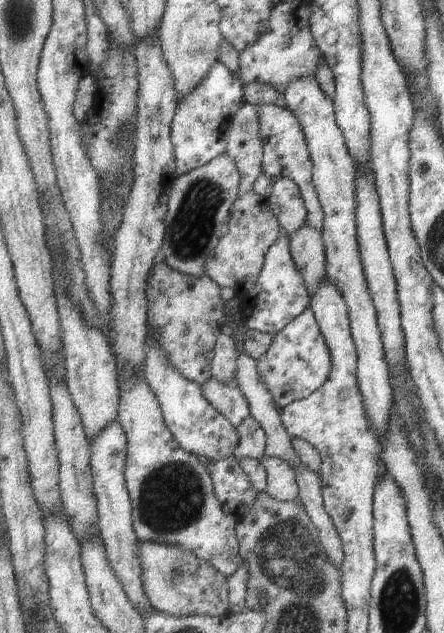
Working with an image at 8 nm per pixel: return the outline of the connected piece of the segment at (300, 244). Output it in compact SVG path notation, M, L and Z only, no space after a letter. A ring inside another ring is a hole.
M305 224L299 228L293 236L287 236L289 250L293 259L305 276L305 284L311 292L311 297L317 292L317 288L328 278L327 264L328 257L324 244L324 237L321 232Z

